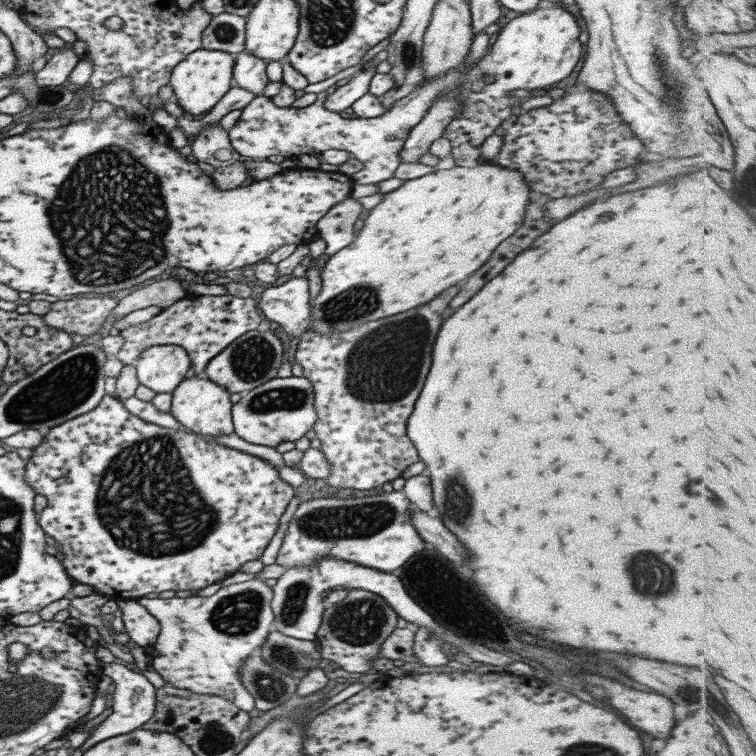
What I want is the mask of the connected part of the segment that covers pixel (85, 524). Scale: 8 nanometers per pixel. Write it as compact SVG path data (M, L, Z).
M107 394L94 410L62 422L44 433L42 443L32 448L31 457L26 460L26 481L36 494L48 500L46 508L37 516L38 525L48 536L52 536L62 545L61 552L65 557L62 564L66 572L75 582L90 584L94 592L115 600L136 600L150 592L160 593L166 590L197 591L238 572L246 562L262 557L266 546L278 530L286 507L297 491L282 480L279 470L266 460L228 446L206 441L201 435L190 433L188 430L180 431L148 423L131 414L124 407L121 399Z

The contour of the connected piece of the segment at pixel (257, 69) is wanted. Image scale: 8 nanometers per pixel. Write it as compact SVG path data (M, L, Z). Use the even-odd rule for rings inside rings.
M246 51L238 53L233 71L234 86L254 91L256 96L262 95L269 83L266 74L267 63Z

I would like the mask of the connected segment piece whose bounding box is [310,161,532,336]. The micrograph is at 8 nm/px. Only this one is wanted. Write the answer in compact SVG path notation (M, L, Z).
M480 161L472 167L456 165L406 180L395 191L382 196L382 202L370 210L356 238L326 261L321 273L321 290L311 301L312 330L320 336L346 332L434 300L476 272L492 256L494 248L522 226L526 207L532 202L529 195L530 186L524 182L522 172L504 168L494 161Z

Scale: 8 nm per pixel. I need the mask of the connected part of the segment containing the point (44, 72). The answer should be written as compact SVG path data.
M66 47L60 49L60 52L54 54L40 72L34 74L35 84L44 87L66 83L78 61L80 57L74 51Z

